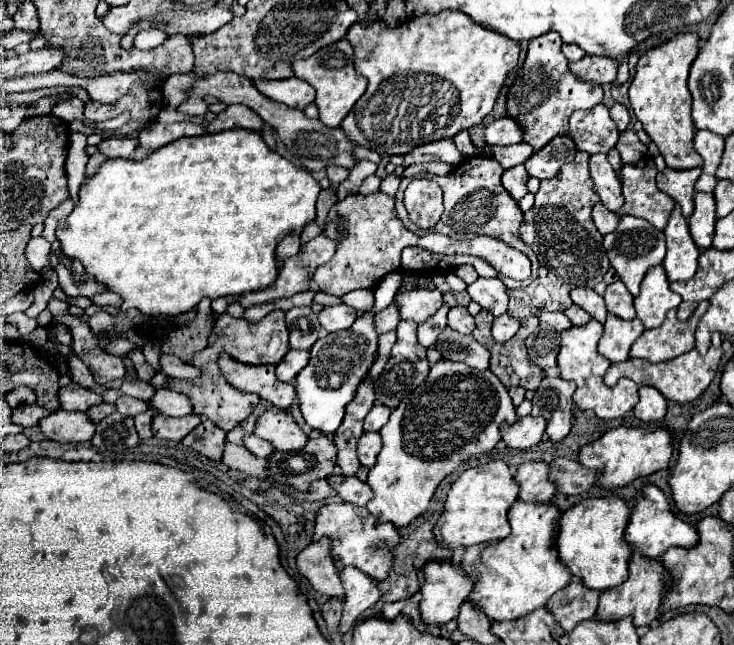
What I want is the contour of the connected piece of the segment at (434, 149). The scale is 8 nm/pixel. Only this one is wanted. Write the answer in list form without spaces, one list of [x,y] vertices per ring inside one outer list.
[[[451,140],[429,142],[427,146],[419,146],[419,148],[411,150],[403,158],[405,158],[403,166],[421,164],[421,162],[433,162],[433,160],[441,160],[441,162],[447,162],[447,164],[455,166],[455,164],[459,164],[463,160],[463,156],[459,154],[459,150],[455,150],[455,144]]]

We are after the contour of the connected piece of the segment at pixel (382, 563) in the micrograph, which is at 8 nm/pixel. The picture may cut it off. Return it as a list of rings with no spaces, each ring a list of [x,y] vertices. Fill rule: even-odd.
[[[327,504],[317,510],[313,540],[321,540],[327,536],[331,540],[331,556],[339,570],[345,566],[355,566],[373,580],[385,580],[391,568],[391,552],[399,544],[399,532],[393,524],[379,524],[371,514],[367,514],[361,506],[343,504]]]

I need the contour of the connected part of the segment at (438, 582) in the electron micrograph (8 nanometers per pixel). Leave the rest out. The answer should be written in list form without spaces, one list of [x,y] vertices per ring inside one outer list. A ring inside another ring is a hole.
[[[431,562],[423,566],[425,586],[421,586],[421,600],[419,600],[419,614],[425,624],[443,626],[449,620],[455,620],[455,614],[459,614],[459,606],[463,604],[463,598],[471,594],[471,582],[467,582],[467,574],[459,570],[459,564],[451,562]]]

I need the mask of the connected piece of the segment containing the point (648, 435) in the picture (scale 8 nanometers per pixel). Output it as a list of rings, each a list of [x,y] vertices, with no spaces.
[[[619,426],[603,434],[599,440],[585,444],[579,450],[577,462],[587,468],[595,470],[597,476],[597,486],[601,488],[621,488],[635,478],[649,476],[669,464],[671,458],[671,436],[663,428],[629,428],[629,426]]]

